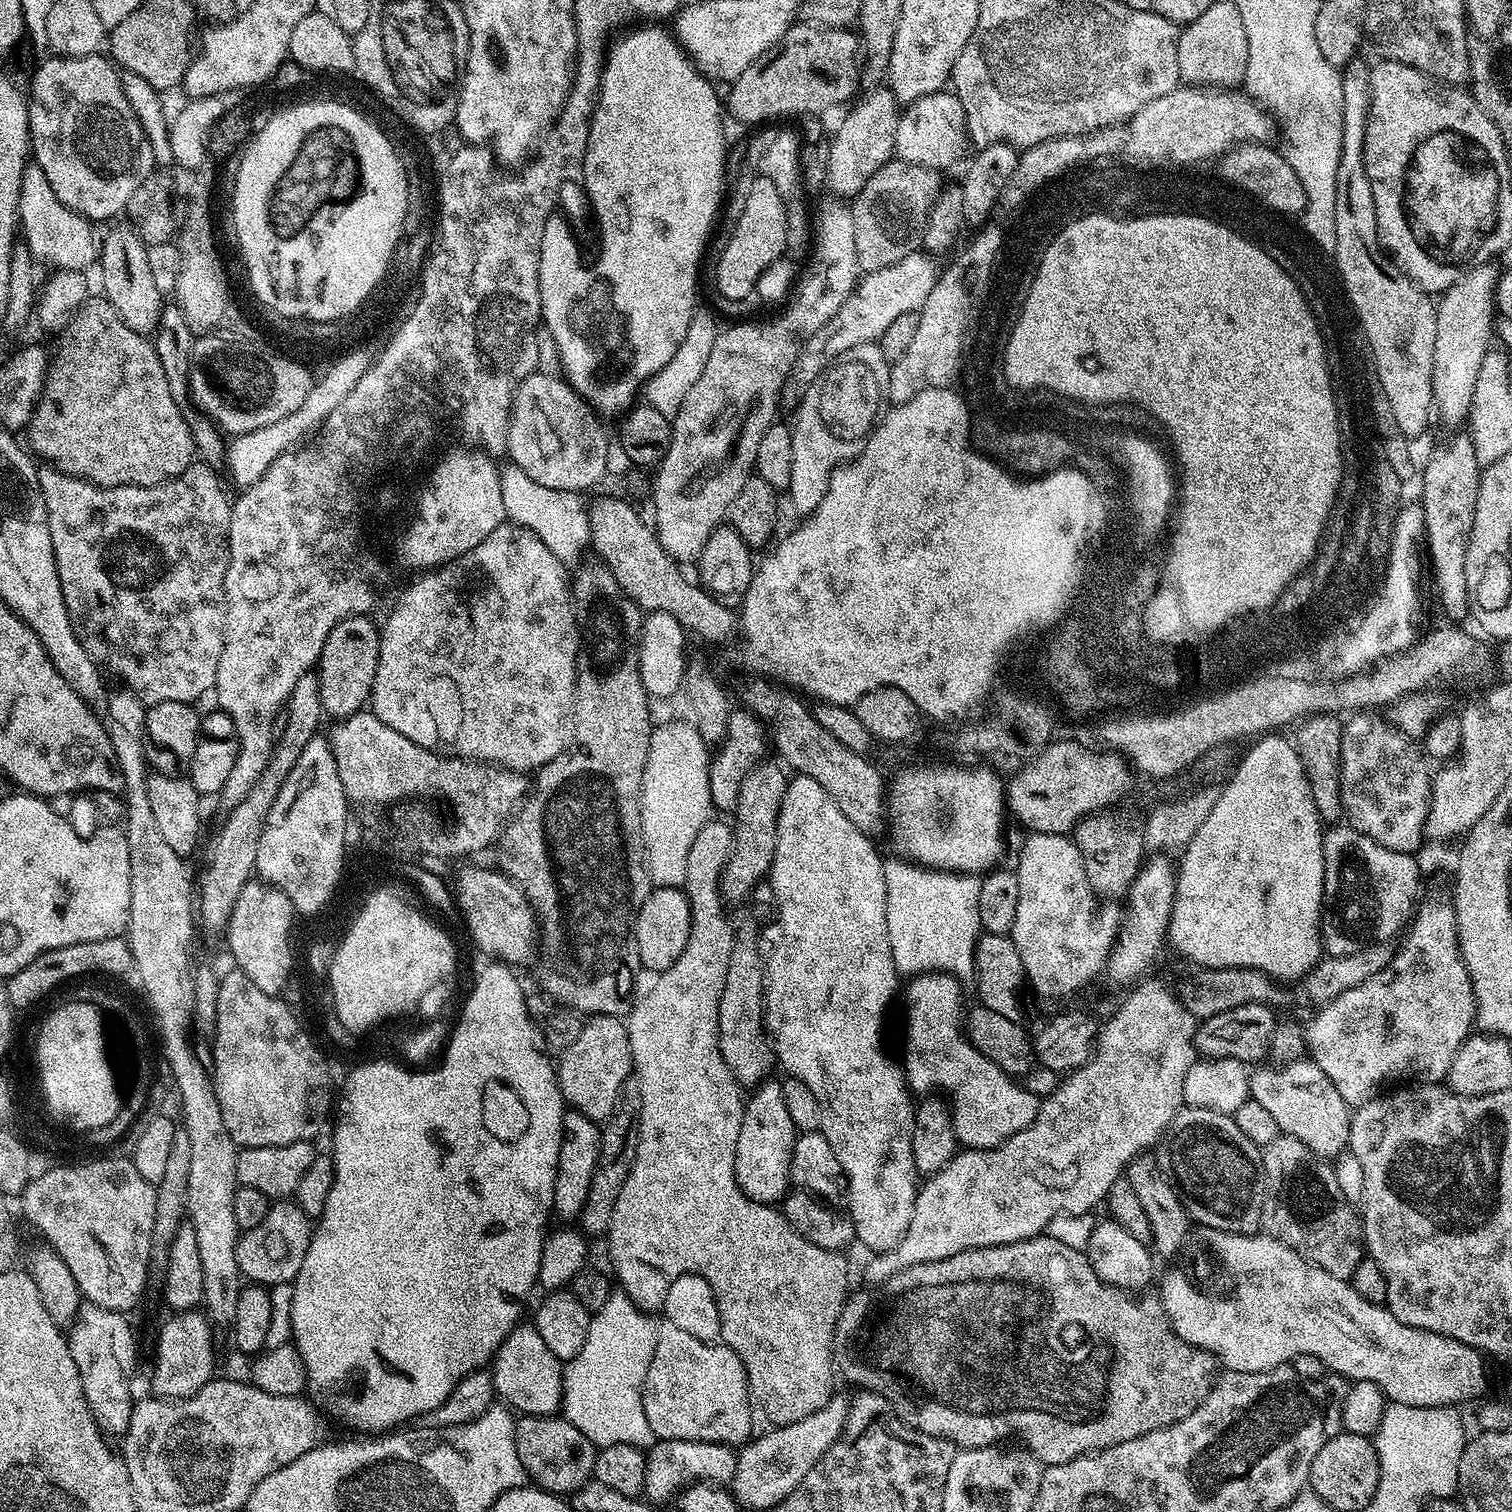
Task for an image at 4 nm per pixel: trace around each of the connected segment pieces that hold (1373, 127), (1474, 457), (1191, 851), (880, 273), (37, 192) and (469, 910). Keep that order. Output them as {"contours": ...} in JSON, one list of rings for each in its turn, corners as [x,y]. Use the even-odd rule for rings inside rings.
{"contours":[[[[1381,59],[1379,63],[1372,70],[1372,105],[1368,111],[1364,143],[1366,166],[1373,180],[1403,179],[1415,151],[1423,145],[1426,137],[1433,134],[1462,130],[1467,139],[1484,144],[1491,154],[1504,150],[1503,138],[1495,120],[1472,97],[1471,91],[1436,80],[1422,70],[1397,60]]],[[[1471,435],[1452,436],[1445,444],[1440,444],[1432,452],[1428,465],[1424,468],[1424,489],[1420,492],[1418,503],[1424,509],[1424,534],[1426,537],[1426,556],[1432,559],[1432,576],[1436,579],[1436,592],[1440,604],[1449,621],[1464,622],[1469,619],[1470,605],[1468,587],[1466,586],[1466,550],[1468,535],[1474,526],[1474,506],[1478,502],[1480,489],[1480,473],[1482,465],[1478,462],[1478,454],[1474,454],[1474,442]]],[[[1310,782],[1304,784],[1227,784],[1220,788],[1220,797],[1214,802],[1214,810],[1198,826],[1198,830],[1187,841],[1188,849],[1184,852],[1184,857],[1178,860],[1178,871],[1176,874],[1176,897],[1172,903],[1172,913],[1168,923],[1168,935],[1166,937],[1167,947],[1173,948],[1180,956],[1185,956],[1188,960],[1193,960],[1193,965],[1201,968],[1257,968],[1262,970],[1267,976],[1275,978],[1277,981],[1292,980],[1303,977],[1314,967],[1316,961],[1322,956],[1322,941],[1320,938],[1320,910],[1324,906],[1324,834],[1325,829],[1322,827],[1322,821],[1318,810],[1314,806],[1314,794],[1310,794]]],[[[917,250],[906,254],[906,258],[894,262],[894,266],[879,268],[873,272],[861,275],[857,286],[846,298],[846,302],[838,310],[838,314],[823,329],[824,341],[820,344],[819,335],[811,336],[804,343],[800,355],[796,357],[796,364],[792,367],[791,383],[807,386],[815,382],[818,374],[838,354],[850,350],[850,346],[871,344],[879,341],[883,331],[902,314],[919,313],[920,307],[926,302],[930,292],[934,289],[938,277],[938,266],[927,251]]],[[[34,162],[27,163],[23,170],[17,217],[23,241],[35,259],[44,259],[58,270],[85,271],[90,264],[97,263],[100,236],[93,229],[95,227],[58,201],[50,182]]],[[[472,864],[456,876],[454,886],[455,903],[460,903],[464,924],[472,935],[472,940],[485,952],[500,962],[509,965],[524,964],[538,952],[538,921],[536,913],[524,891],[509,876],[492,868],[479,868]],[[493,868],[493,869],[492,869]]]]}

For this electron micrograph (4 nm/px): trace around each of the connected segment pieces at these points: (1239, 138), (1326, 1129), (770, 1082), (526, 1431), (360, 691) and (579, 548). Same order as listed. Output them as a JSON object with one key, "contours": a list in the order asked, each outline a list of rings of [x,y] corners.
{"contours":[[[[1186,86],[1183,92],[1172,93],[1144,108],[1132,125],[1131,141],[1134,150],[1147,156],[1193,160],[1238,144],[1271,141],[1272,124],[1274,128],[1273,117],[1243,90]]],[[[1311,1058],[1291,1060],[1279,1066],[1271,1066],[1272,1068],[1260,1067],[1264,1066],[1251,1069],[1248,1077],[1248,1091],[1251,1099],[1257,1100],[1261,1106],[1266,1106],[1274,1122],[1278,1122],[1281,1133],[1306,1142],[1310,1150],[1325,1158],[1335,1158],[1345,1151],[1348,1145],[1348,1128],[1352,1124],[1350,1105],[1342,1098],[1342,1094],[1338,1094],[1338,1090],[1334,1090],[1334,1082],[1326,1078],[1324,1071]]],[[[769,1078],[755,1089],[753,1096],[747,1097],[742,1114],[742,1130],[738,1130],[738,1146],[734,1158],[734,1172],[740,1189],[759,1204],[775,1205],[783,1201],[790,1191],[790,1158],[794,1154],[794,1142],[798,1129],[790,1122],[790,1114],[786,1111],[786,1102],[782,1102],[780,1093],[781,1081]]],[[[521,1415],[516,1420],[514,1442],[525,1477],[537,1488],[557,1494],[571,1494],[593,1479],[597,1445],[592,1444],[590,1438],[586,1438],[586,1434],[582,1434],[582,1430],[564,1419],[563,1415]]],[[[367,615],[347,616],[330,630],[330,638],[326,638],[322,646],[314,671],[320,680],[318,694],[322,698],[325,717],[345,720],[371,701],[374,670],[378,670],[380,657],[380,628],[368,619]]],[[[515,466],[505,467],[500,474],[502,482],[502,498],[505,505],[512,506],[515,500],[528,500],[524,504],[524,527],[538,534],[546,546],[556,558],[565,562],[576,560],[583,554],[584,548],[589,547],[592,531],[588,521],[588,508],[584,504],[585,497],[578,492],[567,492],[566,490],[550,490],[550,486],[541,486],[534,482],[534,478],[526,478],[522,470]]]]}

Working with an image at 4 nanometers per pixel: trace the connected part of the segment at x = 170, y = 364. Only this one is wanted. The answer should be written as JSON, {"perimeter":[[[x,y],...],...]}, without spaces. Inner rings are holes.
{"perimeter":[[[165,306],[160,312],[160,321],[154,333],[154,343],[158,362],[162,362],[162,371],[166,374],[166,382],[170,382],[170,394],[174,394],[174,402],[178,402],[178,410],[182,410],[182,418],[186,418],[186,426],[190,426],[192,440],[196,443],[199,459],[210,468],[223,469],[226,464],[226,436],[216,427],[211,418],[204,415],[199,407],[190,403],[188,391],[188,367],[192,357],[192,341],[194,335],[182,310],[175,306]]]}

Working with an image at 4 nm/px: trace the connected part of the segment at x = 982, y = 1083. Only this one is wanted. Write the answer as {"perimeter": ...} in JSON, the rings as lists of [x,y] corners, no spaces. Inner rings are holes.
{"perimeter":[[[922,972],[915,977],[914,983],[916,988],[920,991],[920,1000],[916,1000],[912,1004],[912,1008],[908,1008],[904,1012],[904,1060],[902,1056],[902,1067],[904,1070],[904,1079],[908,1081],[909,1089],[916,1094],[932,1094],[939,1090],[947,1096],[950,1101],[950,1107],[952,1109],[952,1125],[954,1126],[954,1134],[957,1141],[965,1149],[969,1148],[997,1148],[1003,1140],[1009,1140],[1016,1132],[1021,1132],[1023,1128],[1028,1128],[1034,1122],[1034,1118],[1038,1114],[1038,1110],[1041,1106],[1041,1101],[1036,1100],[1036,1096],[1032,1092],[1027,1092],[1011,1075],[1005,1073],[999,1068],[993,1061],[982,1054],[975,1048],[974,1045],[968,1040],[965,1035],[965,1023],[966,1023],[966,1003],[964,1004],[964,992],[962,989],[961,981],[957,980],[955,976],[952,976],[948,972]]]}

